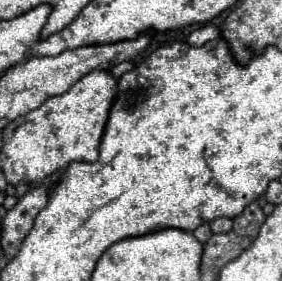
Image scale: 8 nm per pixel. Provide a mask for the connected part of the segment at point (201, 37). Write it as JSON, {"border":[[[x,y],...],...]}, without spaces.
{"border":[[[206,25],[206,27],[200,27],[200,29],[194,29],[190,35],[188,35],[188,43],[194,45],[194,47],[200,47],[212,39],[218,39],[220,37],[220,31],[218,27],[214,25]]]}

